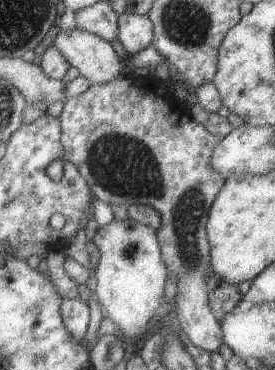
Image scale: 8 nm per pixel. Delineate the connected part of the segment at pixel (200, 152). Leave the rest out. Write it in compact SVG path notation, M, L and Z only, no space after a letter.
M134 74L124 76L124 78L114 78L110 82L102 82L102 84L92 84L82 94L67 98L64 102L62 112L58 117L61 127L61 144L64 150L64 161L71 163L77 170L80 176L84 178L90 192L92 192L95 200L104 204L122 205L124 208L132 204L142 204L154 208L161 219L160 227L155 231L155 236L158 240L158 245L161 249L161 256L168 276L176 278L177 292L173 298L171 306L176 311L176 318L180 323L182 333L186 335L186 339L192 346L199 348L210 353L218 351L220 344L223 342L222 332L220 331L219 322L214 318L210 308L208 307L206 280L212 275L209 265L209 245L207 242L205 225L207 216L211 208L214 198L218 195L220 188L222 188L225 178L222 178L218 172L210 170L210 156L212 156L212 148L216 146L216 142L221 140L219 136L213 136L210 132L206 131L202 125L202 118L197 114L194 107L186 108L186 102L179 100L173 93L172 89L167 84L152 77L138 78Z

